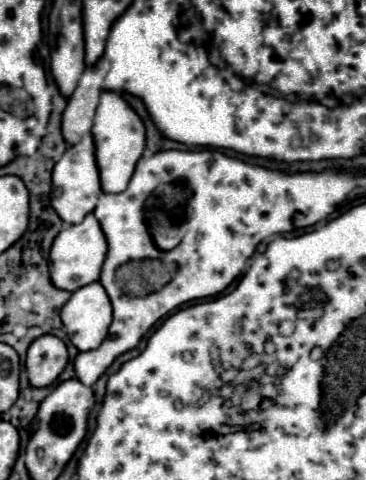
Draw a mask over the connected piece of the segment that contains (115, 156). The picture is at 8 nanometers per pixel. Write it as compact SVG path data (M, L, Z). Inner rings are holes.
M104 91L100 95L100 103L94 115L92 123L92 137L96 147L96 163L100 171L100 183L104 193L120 193L124 187L128 187L128 179L132 177L132 171L138 163L138 159L144 153L144 141L146 141L146 129L140 121L140 117L132 111L132 107L112 91Z

